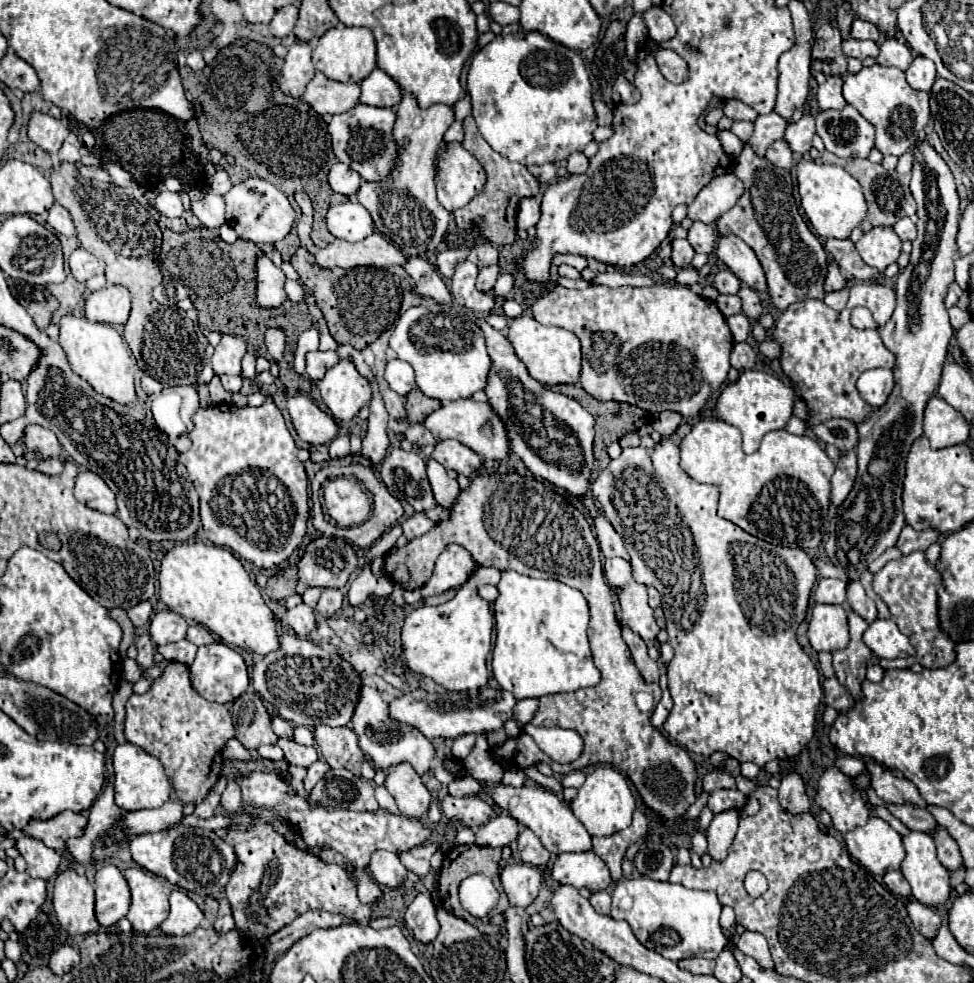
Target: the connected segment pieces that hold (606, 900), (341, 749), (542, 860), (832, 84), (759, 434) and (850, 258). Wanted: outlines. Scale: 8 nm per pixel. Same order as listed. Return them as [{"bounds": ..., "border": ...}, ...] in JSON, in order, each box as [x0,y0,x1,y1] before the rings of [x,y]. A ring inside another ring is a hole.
[{"bounds":[589,890,611,914],"border":[[[599,890],[599,892],[593,892],[591,898],[589,898],[591,906],[599,912],[599,914],[609,914],[609,908],[611,908],[611,894],[607,890]]]},{"bounds":[315,726,365,774],"border":[[[315,726],[315,740],[331,768],[347,768],[353,774],[361,774],[365,756],[357,746],[357,734],[351,728]]]},{"bounds":[517,828,551,866],"border":[[[528,828],[518,835],[517,844],[519,854],[521,854],[521,858],[523,858],[525,864],[543,866],[543,864],[547,864],[549,858],[551,858],[551,852],[541,844],[541,840]]]},{"bounds":[817,76,847,110],"border":[[[827,76],[827,80],[817,90],[817,100],[819,100],[821,110],[829,110],[829,108],[839,110],[847,104],[841,94],[841,86],[843,86],[841,76]]]},{"bounds":[715,370,795,454],"border":[[[745,370],[741,372],[735,384],[729,384],[723,388],[715,408],[721,420],[741,430],[745,440],[745,454],[753,454],[767,432],[787,426],[789,418],[793,416],[793,404],[795,404],[793,388],[783,384],[777,376],[767,372],[757,372],[757,370]]]},{"bounds":[825,238,879,280],"border":[[[829,238],[825,242],[825,250],[833,256],[833,260],[839,264],[839,268],[847,274],[851,274],[853,278],[859,278],[859,280],[873,280],[879,276],[879,270],[877,268],[871,268],[867,266],[855,244],[851,240],[835,240],[835,238]]]}]

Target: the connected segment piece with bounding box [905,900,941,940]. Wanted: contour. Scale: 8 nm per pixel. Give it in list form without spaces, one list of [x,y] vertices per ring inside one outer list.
[[[909,900],[905,908],[907,908],[907,914],[909,914],[909,918],[913,920],[915,928],[917,928],[925,938],[931,940],[931,938],[935,936],[937,928],[939,928],[939,924],[941,924],[941,918],[939,918],[929,906],[925,906],[925,904],[917,902],[917,900]]]

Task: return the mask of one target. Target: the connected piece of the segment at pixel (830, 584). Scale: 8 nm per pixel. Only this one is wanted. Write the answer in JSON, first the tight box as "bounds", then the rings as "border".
{"bounds":[813,578,845,604],"border":[[[819,578],[815,592],[813,592],[815,602],[819,604],[837,604],[837,602],[845,602],[845,582],[843,580],[835,580],[835,578]]]}

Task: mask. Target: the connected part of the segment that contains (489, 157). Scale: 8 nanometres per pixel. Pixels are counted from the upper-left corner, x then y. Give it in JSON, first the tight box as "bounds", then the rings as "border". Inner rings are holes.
{"bounds":[449,116,541,246],"border":[[[469,116],[463,120],[463,130],[465,130],[465,138],[463,138],[463,146],[467,152],[471,152],[485,168],[487,172],[487,184],[485,184],[485,190],[483,194],[475,196],[465,208],[461,210],[455,210],[453,216],[455,216],[455,222],[457,222],[457,228],[459,232],[463,234],[455,234],[455,236],[449,236],[451,242],[455,244],[461,244],[463,238],[467,236],[467,228],[471,222],[481,220],[481,232],[483,236],[495,244],[495,246],[505,246],[505,244],[513,244],[515,242],[515,230],[517,230],[517,224],[515,224],[515,214],[517,214],[517,202],[525,196],[537,196],[541,192],[541,184],[537,182],[537,178],[533,178],[533,174],[529,174],[527,166],[525,164],[519,164],[519,162],[509,162],[505,156],[497,154],[487,142],[485,138],[481,138],[481,132],[477,130],[477,124],[475,124],[475,118]]]}

